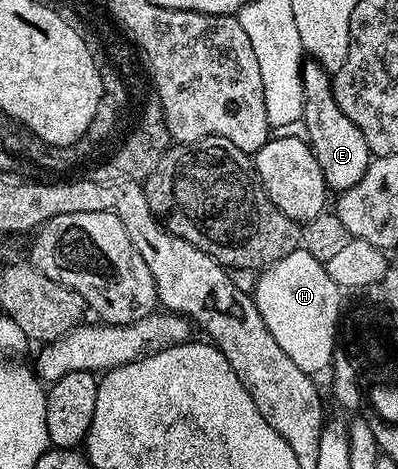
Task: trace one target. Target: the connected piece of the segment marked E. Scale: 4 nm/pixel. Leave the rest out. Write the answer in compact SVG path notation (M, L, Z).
M305 62L300 69L302 77L302 93L304 94L304 117L302 127L308 130L306 142L311 147L318 161L318 169L322 169L324 183L333 192L341 193L351 186L356 186L366 173L370 152L366 137L362 137L362 129L338 109L338 101L332 96L332 75L320 63Z

